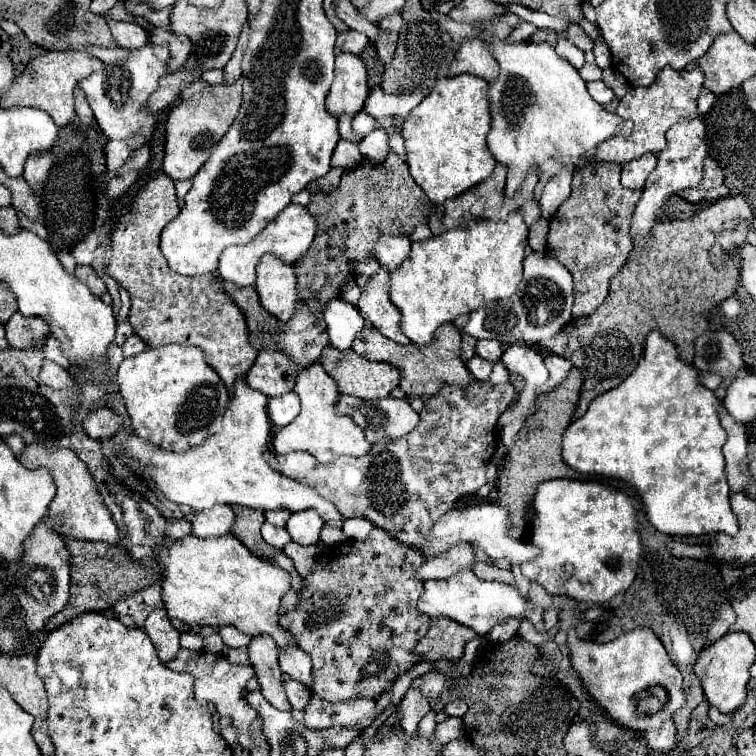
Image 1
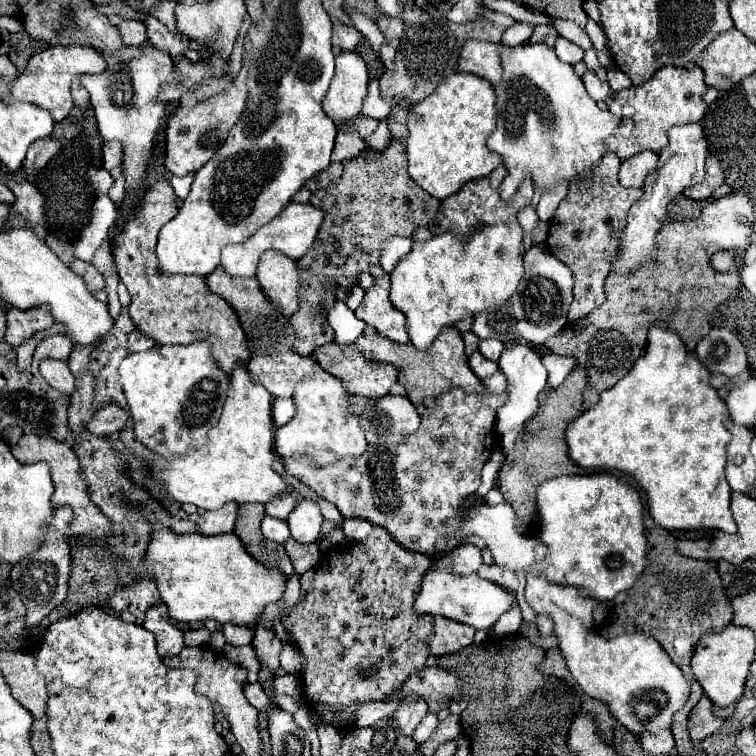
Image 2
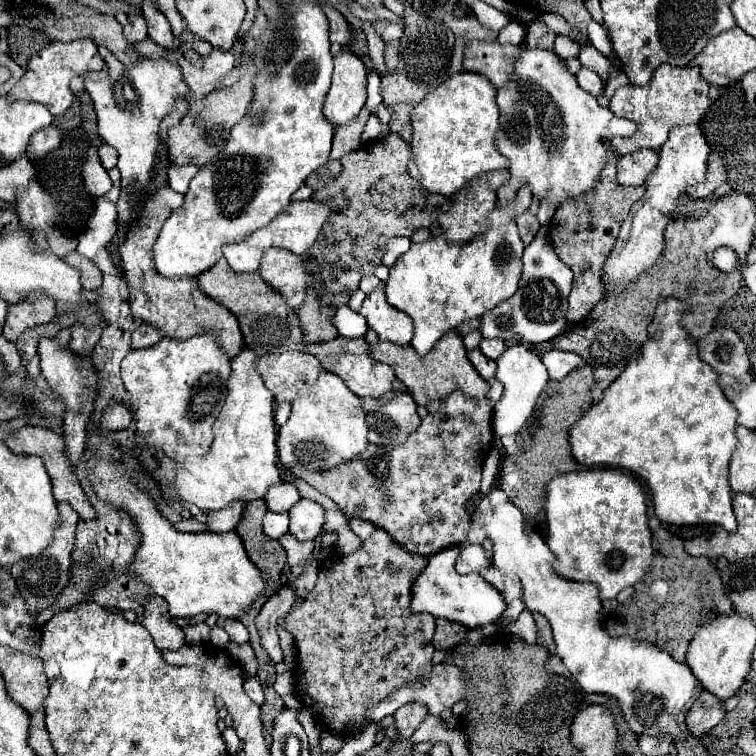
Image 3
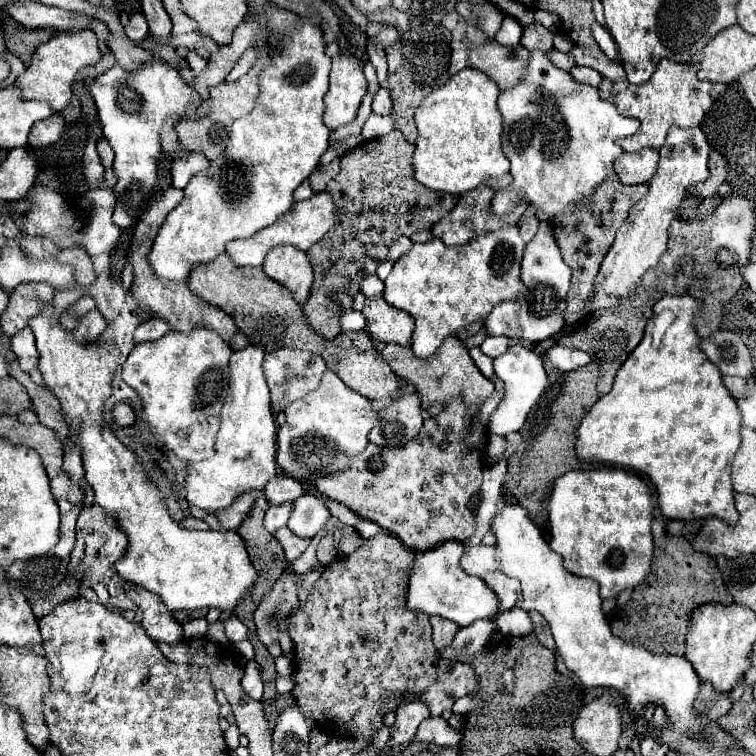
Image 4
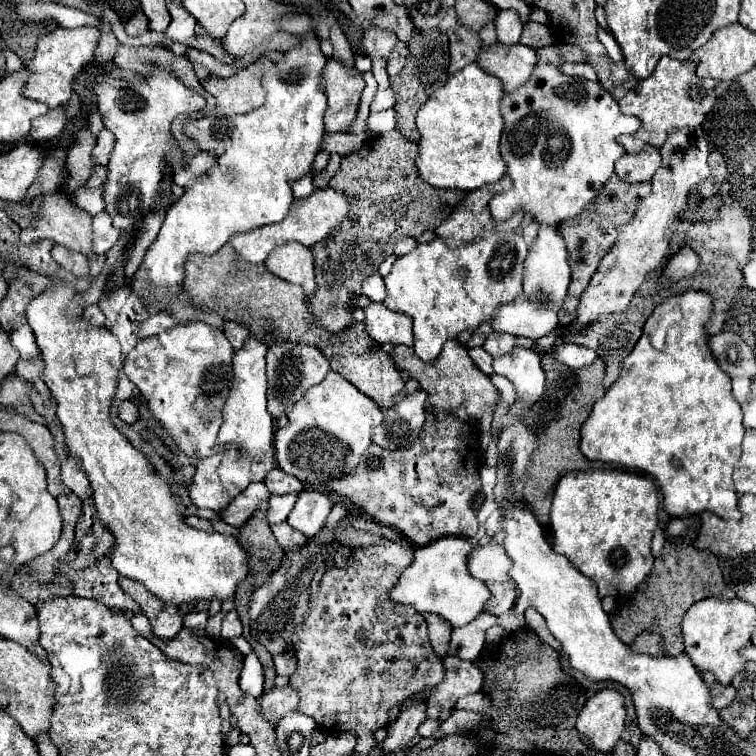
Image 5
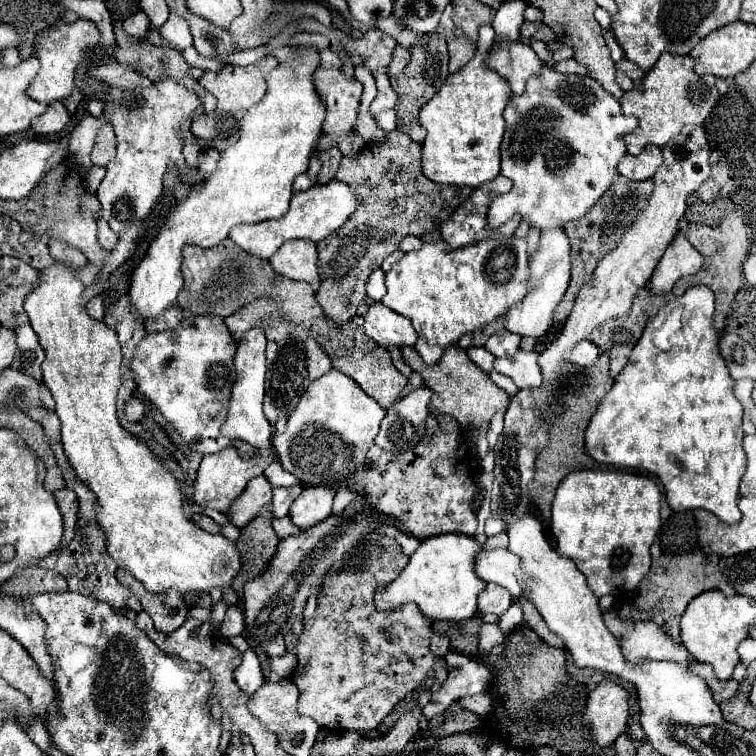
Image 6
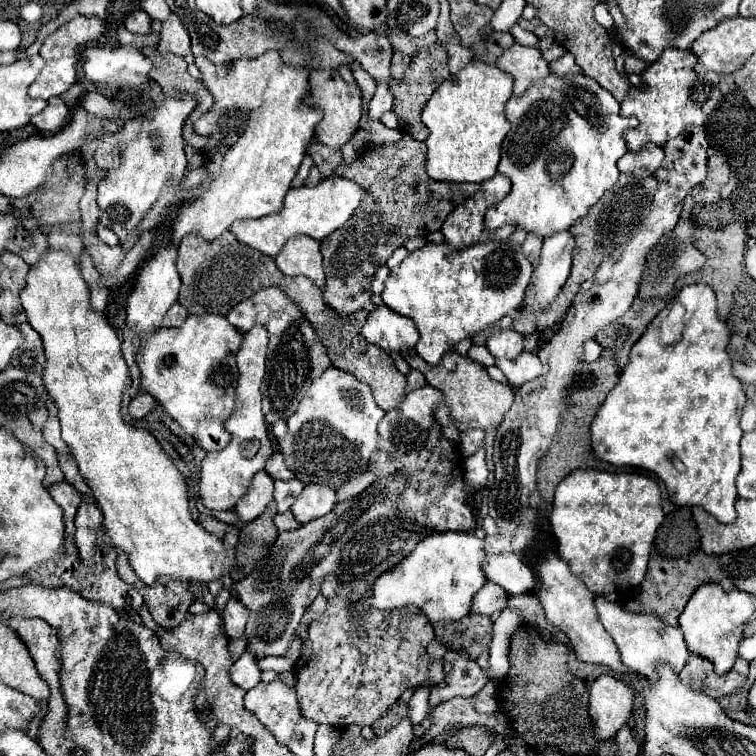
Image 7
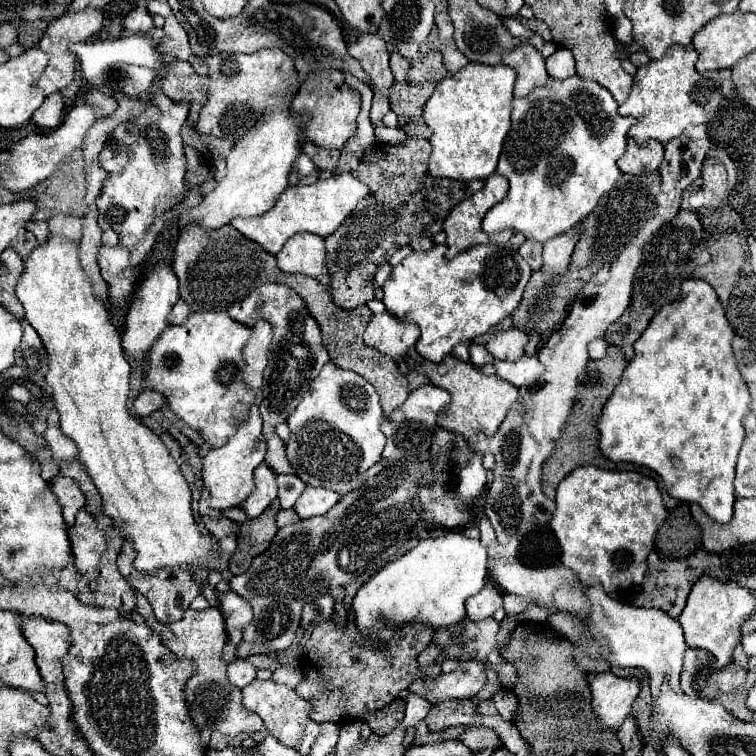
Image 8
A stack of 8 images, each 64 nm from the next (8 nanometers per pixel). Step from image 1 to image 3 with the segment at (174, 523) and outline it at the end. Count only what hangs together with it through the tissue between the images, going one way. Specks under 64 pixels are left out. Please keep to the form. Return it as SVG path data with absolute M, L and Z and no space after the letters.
M188 518L188 520L180 520L178 524L174 524L174 528L178 532L202 532L206 530L206 526L202 522L196 522L194 518Z

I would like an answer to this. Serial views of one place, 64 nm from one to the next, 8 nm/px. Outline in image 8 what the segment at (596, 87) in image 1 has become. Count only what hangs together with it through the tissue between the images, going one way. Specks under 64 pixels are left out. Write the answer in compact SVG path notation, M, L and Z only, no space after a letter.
M560 48L546 60L546 70L552 78L570 78L576 74L574 56L570 50Z

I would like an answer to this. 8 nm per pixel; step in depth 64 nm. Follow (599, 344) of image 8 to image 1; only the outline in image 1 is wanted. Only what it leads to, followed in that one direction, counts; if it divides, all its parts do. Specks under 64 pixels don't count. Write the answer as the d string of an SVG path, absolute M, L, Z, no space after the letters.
M548 354L548 356L544 358L544 362L546 362L546 368L548 368L548 372L550 372L550 380L546 382L544 388L538 388L538 394L550 392L554 386L558 386L558 384L568 376L568 372L570 372L570 368L572 368L572 364L570 364L566 358L560 358L560 356L556 356L556 354Z

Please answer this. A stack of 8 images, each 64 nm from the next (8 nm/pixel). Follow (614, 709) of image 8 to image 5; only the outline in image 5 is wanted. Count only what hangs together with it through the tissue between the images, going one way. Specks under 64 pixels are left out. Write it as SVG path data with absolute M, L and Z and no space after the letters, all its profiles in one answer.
M606 688L586 702L576 720L576 730L590 740L594 750L608 754L620 740L624 720L626 710L622 694Z

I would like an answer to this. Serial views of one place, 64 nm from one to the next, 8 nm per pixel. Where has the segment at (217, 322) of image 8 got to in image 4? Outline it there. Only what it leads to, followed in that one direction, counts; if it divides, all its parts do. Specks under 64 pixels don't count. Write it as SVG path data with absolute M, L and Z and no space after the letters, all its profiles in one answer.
M198 328L190 334L168 332L156 342L136 344L134 350L128 354L126 362L122 364L122 380L136 390L142 402L142 420L152 430L152 434L164 444L164 448L176 454L180 460L200 460L212 452L216 432L218 432L218 418L224 406L224 398L228 394L228 360L232 348L222 342L212 330Z

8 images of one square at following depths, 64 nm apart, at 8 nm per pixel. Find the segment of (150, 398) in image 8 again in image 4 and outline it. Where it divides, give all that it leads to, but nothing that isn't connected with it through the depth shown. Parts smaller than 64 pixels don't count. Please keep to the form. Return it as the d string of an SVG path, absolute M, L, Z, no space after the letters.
M124 402L116 404L112 410L112 420L116 426L130 426L134 422L134 418L136 418L134 410L130 410L130 406Z

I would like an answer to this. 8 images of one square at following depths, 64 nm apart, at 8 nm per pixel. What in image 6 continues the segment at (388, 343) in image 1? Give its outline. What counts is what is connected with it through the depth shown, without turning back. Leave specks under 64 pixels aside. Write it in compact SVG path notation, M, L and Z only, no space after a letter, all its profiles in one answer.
M450 344L446 346L442 358L438 364L434 366L428 366L420 354L406 346L406 348L400 348L402 350L402 360L422 376L424 380L424 386L428 386L436 398L432 398L432 406L438 410L438 412L444 412L444 414L450 414L454 416L460 426L464 428L478 428L482 422L490 422L492 416L496 414L496 410L500 408L506 408L510 398L504 390L500 390L488 374L484 374L482 370L478 370L478 366L474 366L474 362L470 362L466 350L462 350L460 346L456 344Z

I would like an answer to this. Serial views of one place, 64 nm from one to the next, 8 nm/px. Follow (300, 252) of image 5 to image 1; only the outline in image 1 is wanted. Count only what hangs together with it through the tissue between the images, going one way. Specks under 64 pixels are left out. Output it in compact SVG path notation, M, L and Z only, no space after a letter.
M266 254L256 266L256 292L260 306L276 316L280 322L288 322L294 314L296 302L296 276L290 264Z

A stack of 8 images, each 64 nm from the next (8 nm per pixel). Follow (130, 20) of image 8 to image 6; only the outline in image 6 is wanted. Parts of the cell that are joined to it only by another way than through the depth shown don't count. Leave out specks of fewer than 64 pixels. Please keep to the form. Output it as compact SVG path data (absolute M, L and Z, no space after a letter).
M136 12L136 14L132 14L130 18L124 20L124 30L126 30L130 36L142 38L142 36L148 34L150 22L148 22L148 18L146 18L144 12Z

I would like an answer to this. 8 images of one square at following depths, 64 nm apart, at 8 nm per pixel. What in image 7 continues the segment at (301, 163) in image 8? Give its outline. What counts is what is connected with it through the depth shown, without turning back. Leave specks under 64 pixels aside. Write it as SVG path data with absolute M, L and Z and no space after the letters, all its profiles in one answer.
M306 156L306 158L304 158L304 162L302 162L302 166L300 166L300 170L298 170L298 174L296 174L296 178L294 178L294 182L292 182L292 186L294 186L294 188L304 186L304 180L306 180L306 176L308 176L310 166L312 166L312 158L310 158L310 156Z

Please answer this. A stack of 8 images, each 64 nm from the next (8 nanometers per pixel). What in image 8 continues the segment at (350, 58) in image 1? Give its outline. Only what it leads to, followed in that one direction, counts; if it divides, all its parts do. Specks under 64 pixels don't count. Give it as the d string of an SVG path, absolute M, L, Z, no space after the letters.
M316 70L308 74L298 94L294 96L292 112L302 112L310 116L304 130L306 140L312 140L316 146L322 148L342 150L348 138L352 138L356 132L356 118L360 114L360 92L352 90L344 82L344 74L340 70Z

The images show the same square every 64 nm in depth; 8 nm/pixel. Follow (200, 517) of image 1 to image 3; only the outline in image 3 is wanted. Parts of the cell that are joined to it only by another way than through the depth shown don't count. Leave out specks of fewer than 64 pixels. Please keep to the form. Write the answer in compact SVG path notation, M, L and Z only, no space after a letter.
M230 502L226 508L208 512L208 532L230 532L236 528L240 514L244 510L244 502Z

